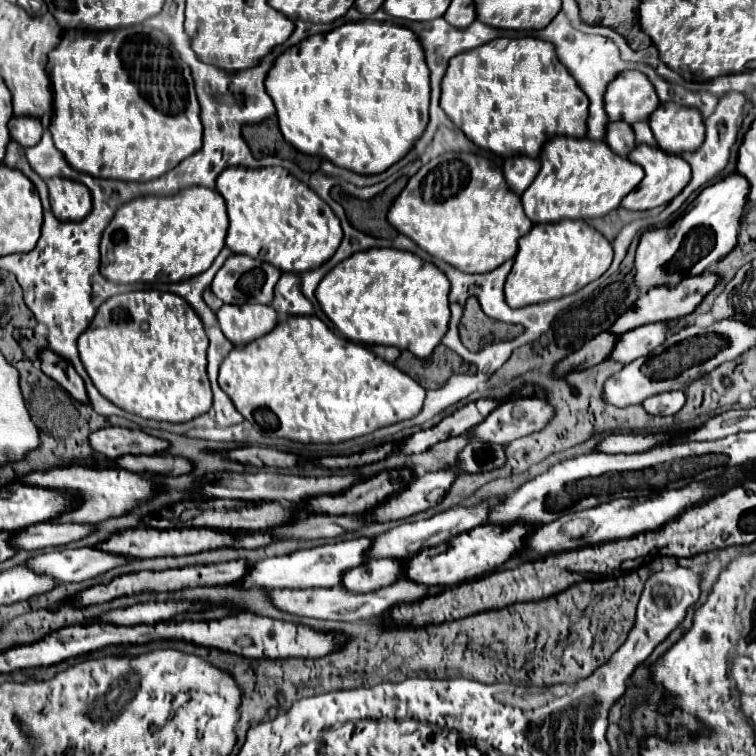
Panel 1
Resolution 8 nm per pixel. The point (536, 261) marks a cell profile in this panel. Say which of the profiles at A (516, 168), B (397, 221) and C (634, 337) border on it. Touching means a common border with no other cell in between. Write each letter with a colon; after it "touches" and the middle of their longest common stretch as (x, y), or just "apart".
A: apart
B: touches (519, 239)
C: apart

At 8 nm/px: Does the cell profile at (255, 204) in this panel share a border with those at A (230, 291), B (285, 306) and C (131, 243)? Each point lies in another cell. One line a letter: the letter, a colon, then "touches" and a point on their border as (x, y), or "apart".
A: touches (259, 260)
B: touches (291, 272)
C: touches (226, 211)

